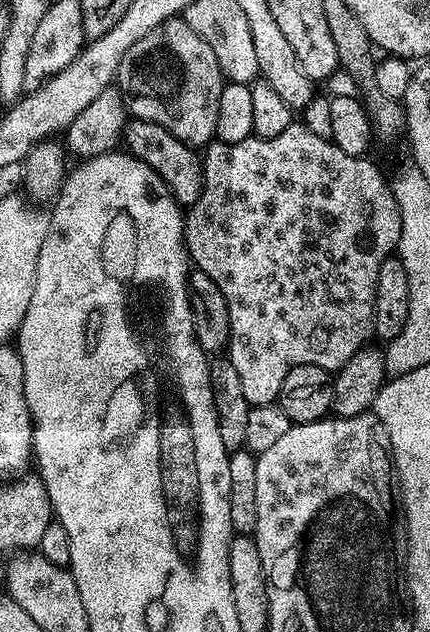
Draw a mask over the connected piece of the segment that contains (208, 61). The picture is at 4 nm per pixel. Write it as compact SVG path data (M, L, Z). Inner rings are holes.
M182 18L167 20L143 36L122 58L115 83L137 120L154 122L189 146L204 146L216 135L218 98L226 83L214 50Z

